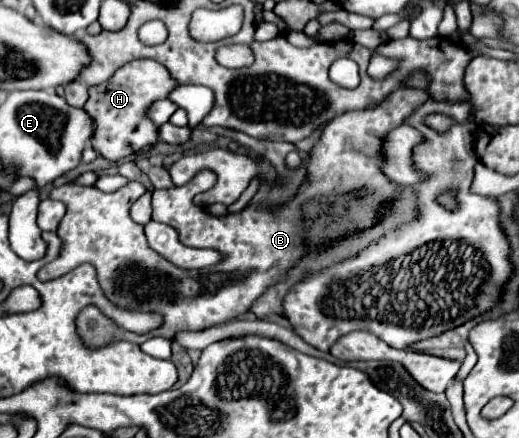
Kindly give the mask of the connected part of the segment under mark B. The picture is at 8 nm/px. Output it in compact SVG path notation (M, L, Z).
M396 89L376 107L348 111L346 115L332 119L310 153L312 157L308 159L308 179L304 187L276 217L262 211L258 205L240 213L228 213L220 219L206 215L202 207L192 203L192 197L201 193L202 188L211 188L215 184L216 174L208 169L198 171L192 181L182 187L154 191L152 215L190 215L186 245L194 249L214 249L224 255L220 263L208 269L176 267L150 249L142 225L134 223L128 215L132 203L146 193L142 183L128 183L114 193L70 183L52 187L50 199L66 205L66 213L58 225L58 235L64 245L60 257L38 271L38 279L48 281L50 269L58 269L60 265L92 263L104 295L114 305L130 311L160 311L160 315L164 315L164 323L156 331L148 331L148 335L126 335L126 341L138 345L154 335L172 339L180 331L202 331L238 317L250 309L252 301L260 297L268 285L276 283L284 271L308 251L308 245L324 245L334 237L370 227L376 221L378 207L396 193L394 183L380 173L382 137L390 129L400 127L416 105L424 101L426 93L420 89Z

